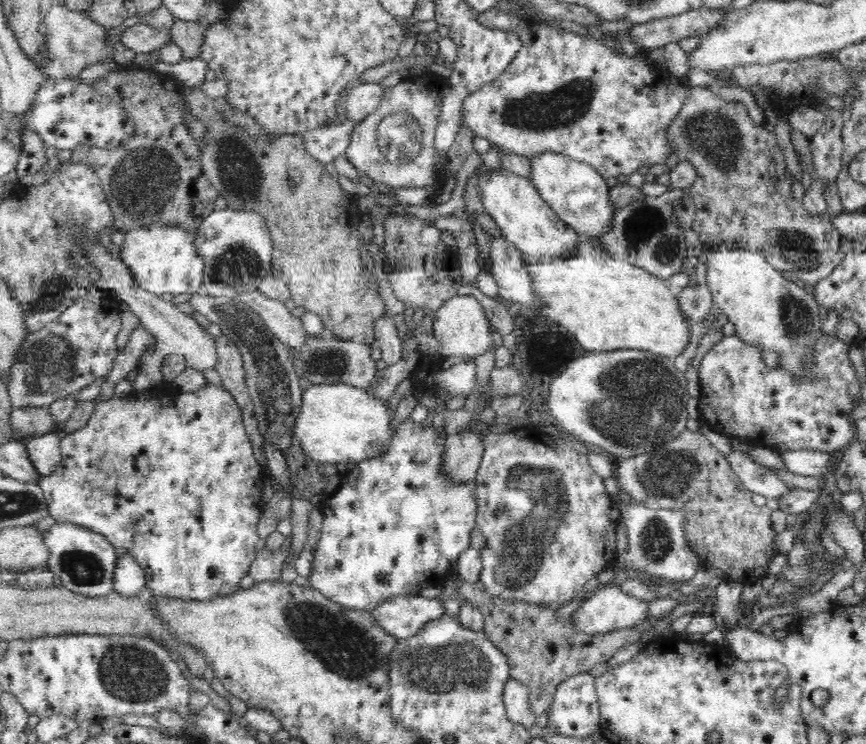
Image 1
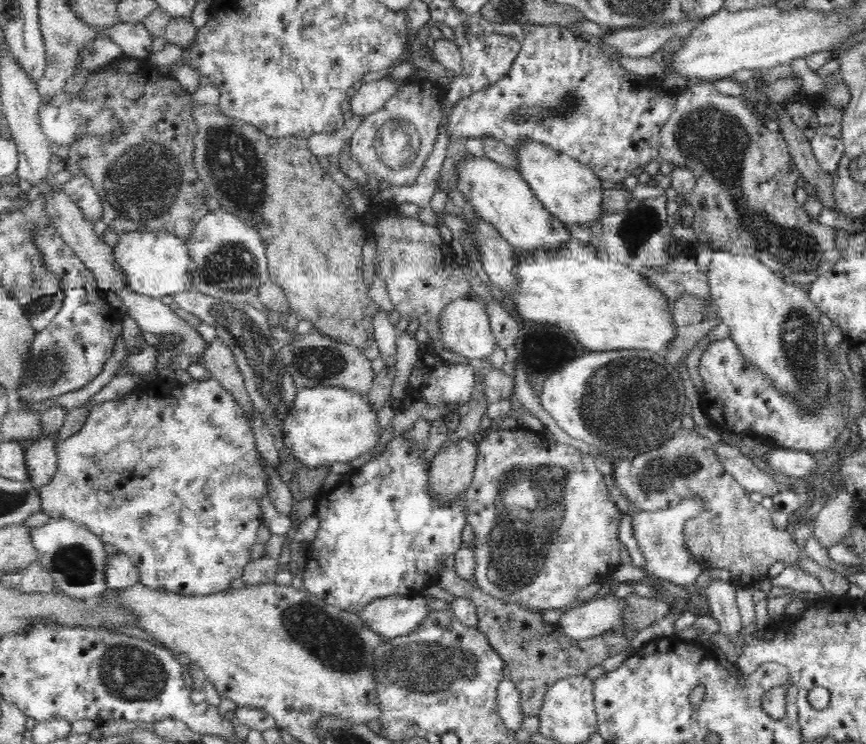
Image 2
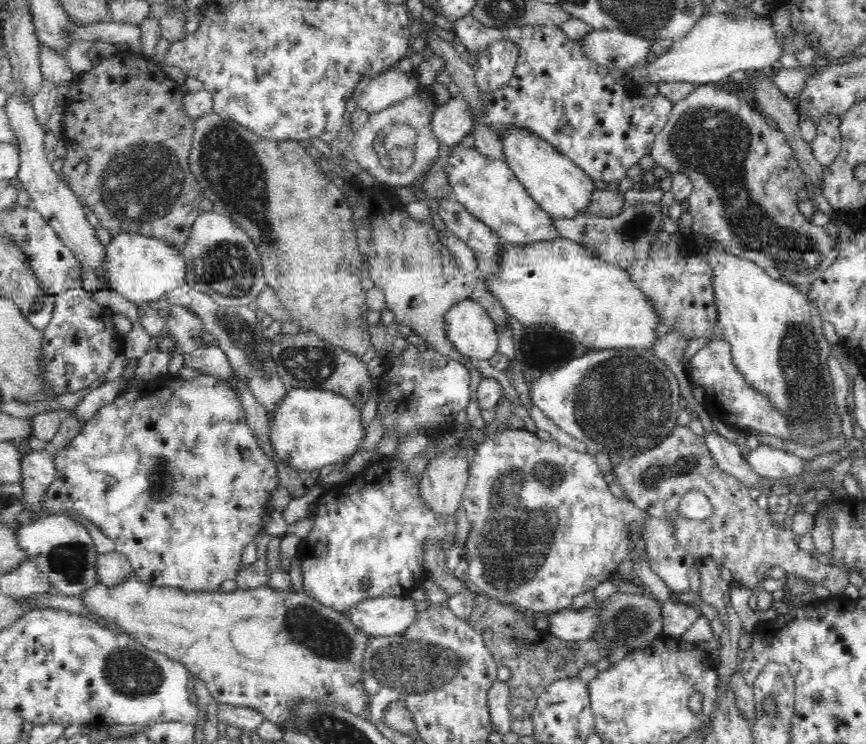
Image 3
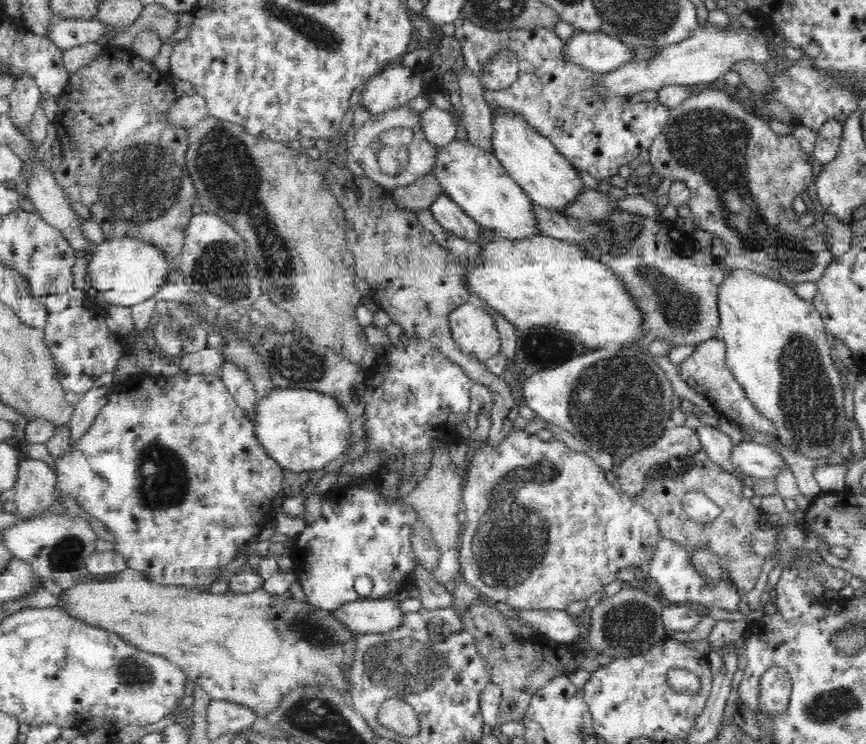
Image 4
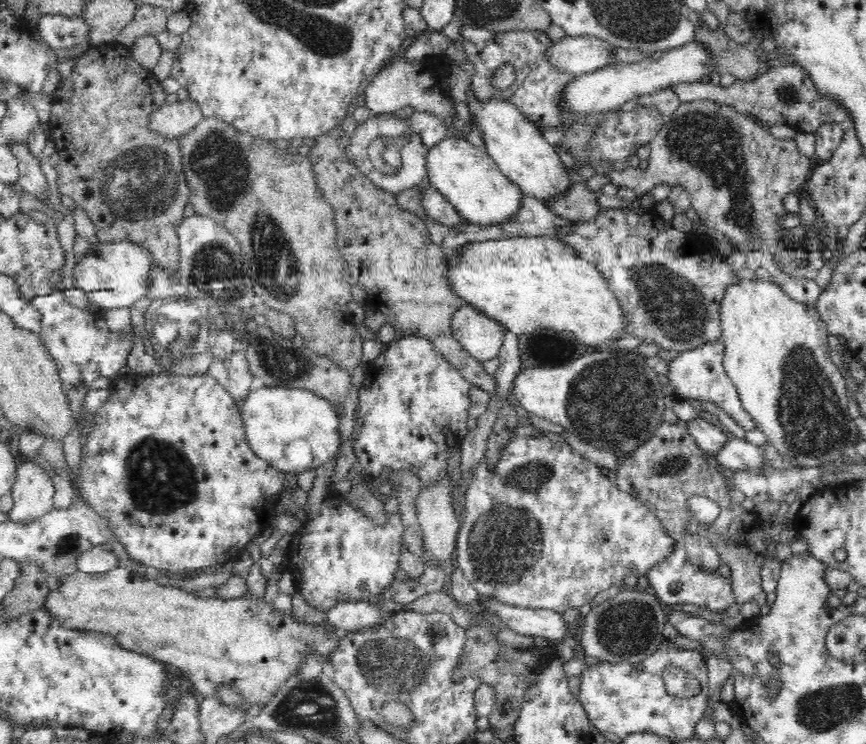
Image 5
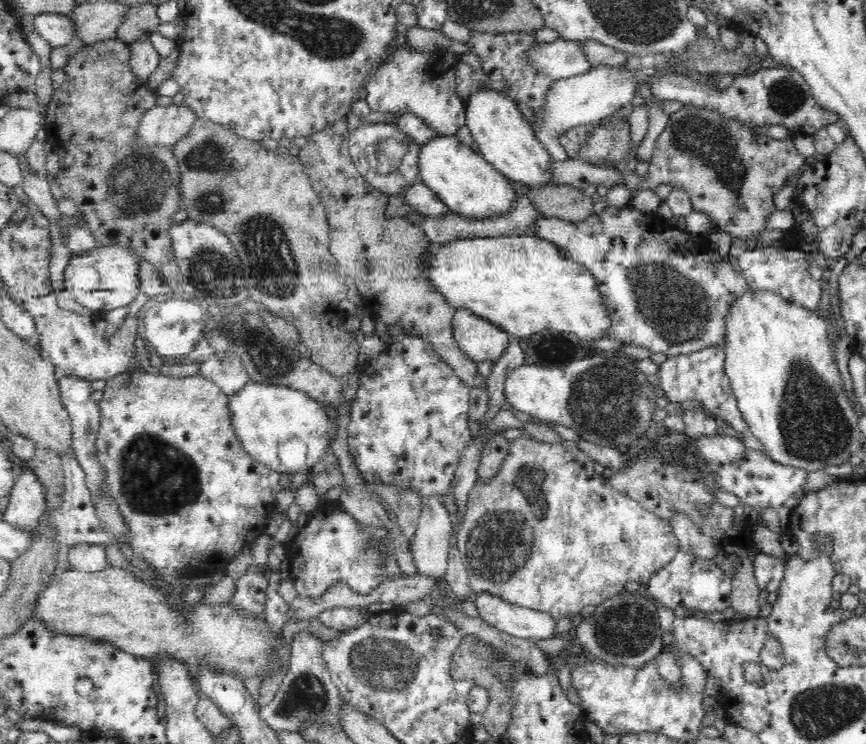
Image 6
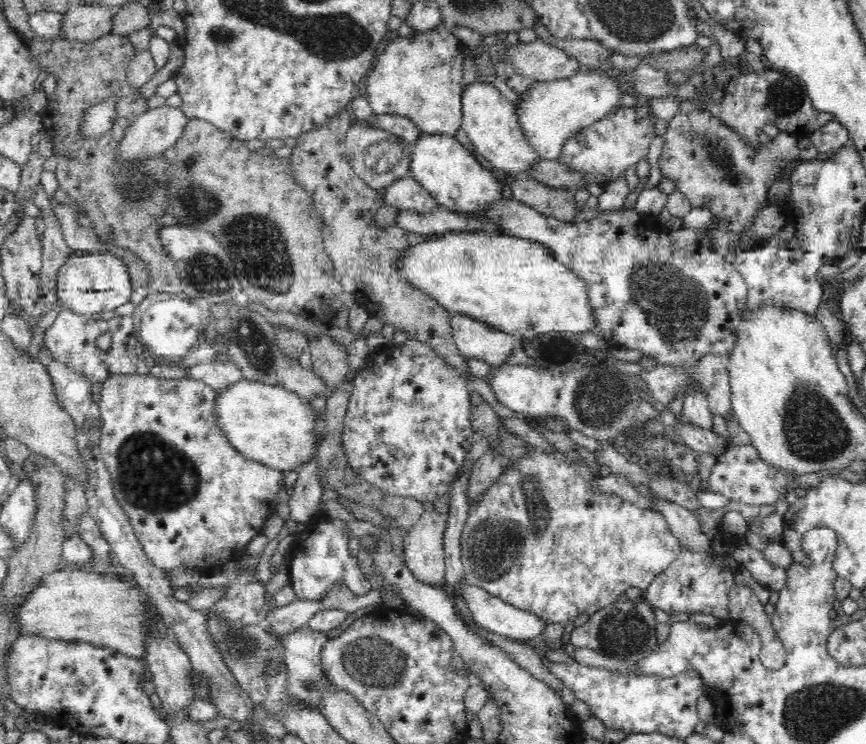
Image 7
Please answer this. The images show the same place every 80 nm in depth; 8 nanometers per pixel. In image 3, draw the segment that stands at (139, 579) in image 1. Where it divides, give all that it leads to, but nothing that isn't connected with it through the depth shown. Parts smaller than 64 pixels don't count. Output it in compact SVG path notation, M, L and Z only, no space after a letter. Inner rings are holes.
M115 550L98 554L96 569L98 569L100 582L104 586L124 584L134 571L130 559L125 554L120 554Z

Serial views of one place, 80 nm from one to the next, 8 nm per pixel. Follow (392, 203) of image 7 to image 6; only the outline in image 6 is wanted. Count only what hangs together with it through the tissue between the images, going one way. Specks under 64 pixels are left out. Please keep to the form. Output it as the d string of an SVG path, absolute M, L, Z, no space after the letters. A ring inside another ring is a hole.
M416 182L408 190L402 190L400 195L404 195L406 201L422 215L432 218L446 218L448 214L453 213L450 207L424 182Z

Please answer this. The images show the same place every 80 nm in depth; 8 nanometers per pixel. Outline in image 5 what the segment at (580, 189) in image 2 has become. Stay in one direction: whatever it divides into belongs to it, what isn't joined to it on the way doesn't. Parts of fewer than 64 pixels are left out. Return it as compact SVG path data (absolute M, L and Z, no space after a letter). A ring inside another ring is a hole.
M495 98L482 103L484 108L482 112L478 112L478 125L484 131L485 148L498 163L500 170L522 189L526 197L546 203L558 196L566 196L576 182L556 146L545 140L540 130L526 120L513 104Z

